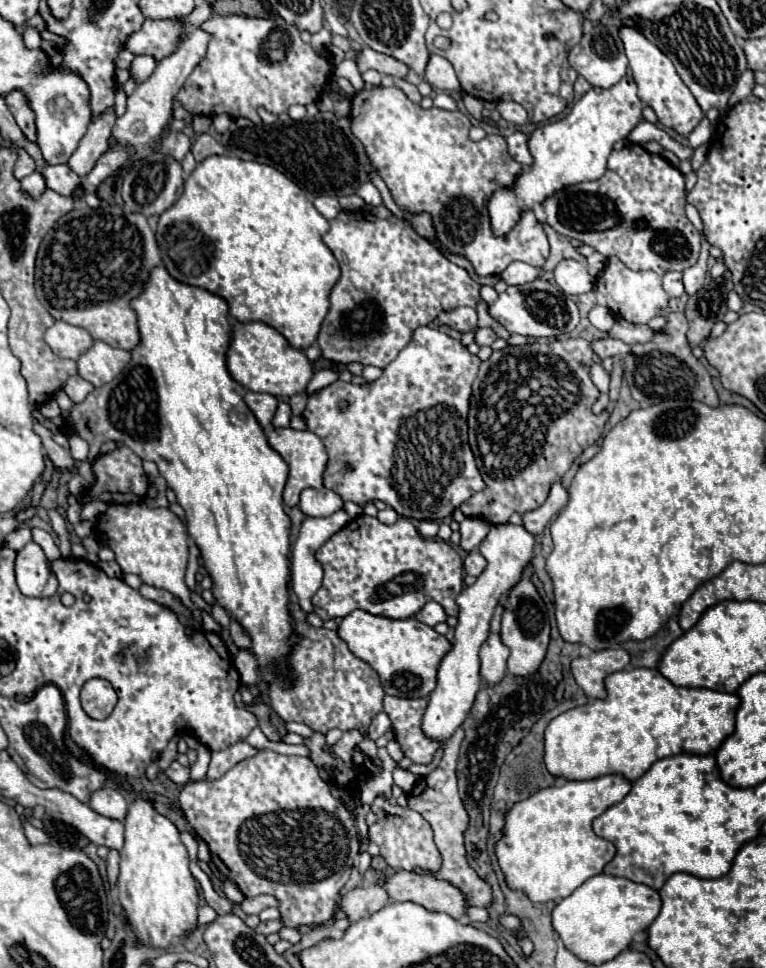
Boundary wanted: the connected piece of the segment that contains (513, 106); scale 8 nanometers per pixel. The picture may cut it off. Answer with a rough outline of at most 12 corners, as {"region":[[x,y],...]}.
{"region":[[499,102],[501,118],[515,126],[527,124],[527,112],[517,102]]}

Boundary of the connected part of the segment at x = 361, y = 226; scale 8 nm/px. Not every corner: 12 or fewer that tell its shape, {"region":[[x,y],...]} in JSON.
{"region":[[339,212],[323,356],[385,368],[479,284],[411,226]]}

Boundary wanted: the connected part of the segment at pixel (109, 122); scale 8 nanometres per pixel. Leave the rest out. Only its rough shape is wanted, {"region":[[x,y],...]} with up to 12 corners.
{"region":[[115,108],[101,112],[69,158],[83,176],[107,150]]}

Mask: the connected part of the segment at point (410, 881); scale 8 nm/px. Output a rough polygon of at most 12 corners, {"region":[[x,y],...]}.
{"region":[[401,870],[383,886],[393,902],[409,900],[455,920],[469,902],[451,882]]}

